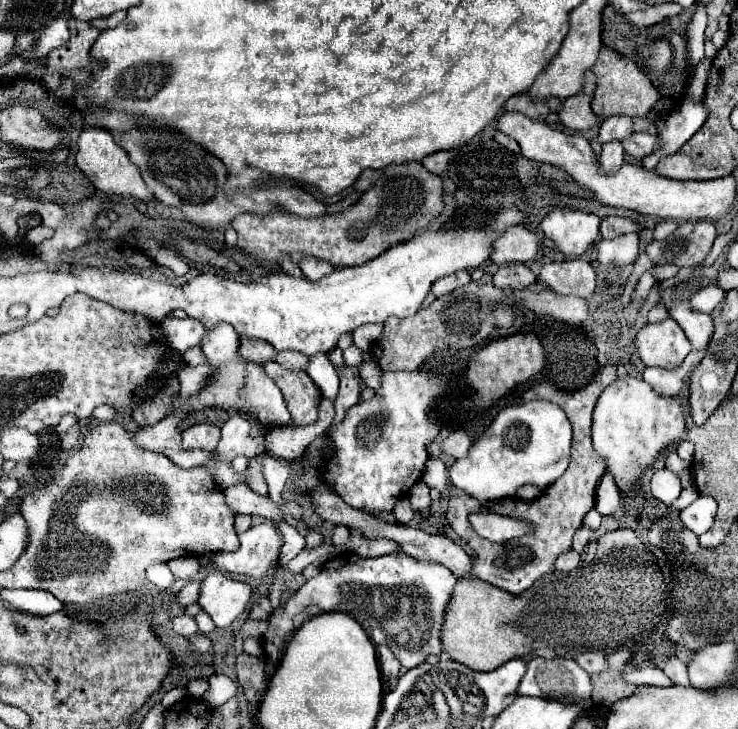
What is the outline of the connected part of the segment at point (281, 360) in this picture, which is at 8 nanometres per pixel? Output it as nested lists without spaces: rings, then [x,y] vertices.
[[[286,350],[286,352],[280,352],[276,356],[276,362],[280,366],[286,366],[288,370],[306,370],[308,368],[308,362],[310,358],[306,354],[300,354],[300,352],[292,352],[292,350]]]

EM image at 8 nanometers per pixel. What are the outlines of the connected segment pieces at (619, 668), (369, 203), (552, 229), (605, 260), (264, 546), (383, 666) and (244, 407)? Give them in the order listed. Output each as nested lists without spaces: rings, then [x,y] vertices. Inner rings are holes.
[[[618,652],[612,654],[612,656],[606,656],[606,662],[608,662],[608,668],[604,672],[592,676],[592,682],[594,682],[594,702],[612,704],[612,702],[618,702],[618,700],[622,700],[622,698],[642,690],[642,686],[626,684],[622,680],[624,664],[620,662],[620,654]]]
[[[406,162],[386,166],[384,176],[368,192],[364,192],[354,206],[342,212],[304,220],[284,210],[276,210],[264,218],[258,214],[240,214],[232,220],[232,228],[238,234],[238,248],[256,258],[280,260],[288,256],[294,264],[298,264],[302,258],[312,256],[342,268],[360,266],[394,244],[410,240],[442,210],[442,178],[430,174],[420,162]]]
[[[554,208],[540,222],[544,236],[556,242],[556,248],[566,256],[580,256],[598,240],[600,218],[596,214]]]
[[[622,234],[614,240],[600,240],[598,248],[598,262],[606,266],[626,266],[632,264],[638,256],[638,234]]]
[[[262,522],[238,534],[240,548],[232,554],[214,554],[212,566],[228,574],[246,574],[256,580],[268,576],[280,556],[280,534],[274,524]]]
[[[376,646],[376,654],[378,654],[378,662],[380,662],[380,672],[386,680],[394,680],[398,678],[398,670],[400,670],[400,662],[396,660],[394,654],[390,654],[388,646]]]
[[[220,324],[216,328],[212,328],[206,336],[206,340],[202,342],[202,350],[208,356],[208,362],[212,366],[218,366],[218,374],[214,376],[214,380],[206,386],[206,390],[202,390],[196,398],[190,398],[190,406],[192,410],[200,410],[200,408],[210,408],[210,406],[218,406],[218,408],[232,408],[244,414],[254,416],[256,420],[260,420],[266,426],[286,426],[290,420],[286,402],[282,398],[282,392],[278,390],[278,386],[266,376],[262,366],[250,364],[246,360],[242,360],[238,356],[238,334],[230,324]]]

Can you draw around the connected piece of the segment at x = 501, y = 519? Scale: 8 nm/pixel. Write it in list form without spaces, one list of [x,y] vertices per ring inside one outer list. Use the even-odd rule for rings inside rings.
[[[478,510],[470,514],[472,528],[490,542],[508,542],[518,536],[534,532],[534,526],[528,522],[522,522],[518,518],[508,518],[504,514],[494,514],[492,510]]]

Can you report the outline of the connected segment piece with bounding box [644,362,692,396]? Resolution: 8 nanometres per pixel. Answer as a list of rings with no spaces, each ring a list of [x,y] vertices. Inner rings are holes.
[[[686,362],[678,370],[664,370],[664,368],[646,368],[644,370],[644,380],[652,384],[660,394],[676,396],[682,390],[682,384],[686,376],[692,370],[692,362]]]

